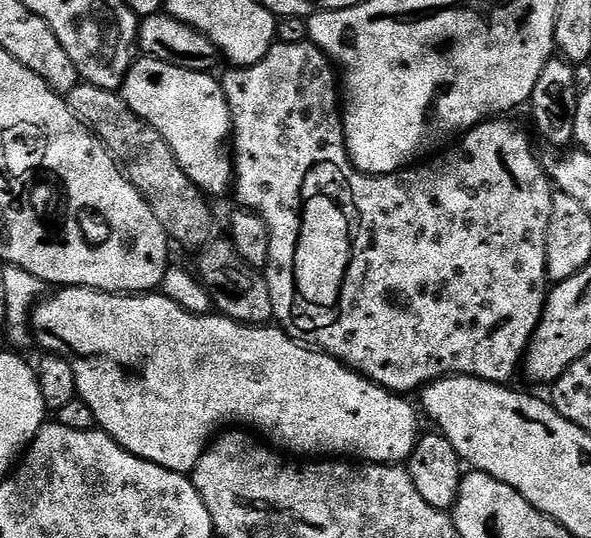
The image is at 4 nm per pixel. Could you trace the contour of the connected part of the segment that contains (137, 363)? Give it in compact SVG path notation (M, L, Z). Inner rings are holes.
M65 287L57 292L57 295L49 294L41 299L36 308L32 310L32 333L35 346L37 348L40 346L41 352L60 355L69 360L70 369L76 370L74 381L78 384L79 398L84 399L86 405L90 405L99 430L105 431L115 443L122 445L122 449L126 449L139 459L145 459L159 467L190 473L198 465L210 437L232 424L239 425L244 429L251 429L253 432L261 431L269 439L265 440L273 448L284 453L291 453L296 457L347 457L349 460L359 461L361 464L403 464L412 455L413 449L416 448L416 441L422 434L421 416L415 406L412 408L404 400L407 398L401 397L395 391L379 387L376 383L371 383L366 376L353 371L351 367L345 367L343 362L334 358L331 353L297 343L285 331L280 330L279 326L235 323L233 319L228 319L219 313L195 315L182 309L182 305L174 305L174 301L170 301L170 297L166 297L162 293L109 293L95 291L93 287Z

